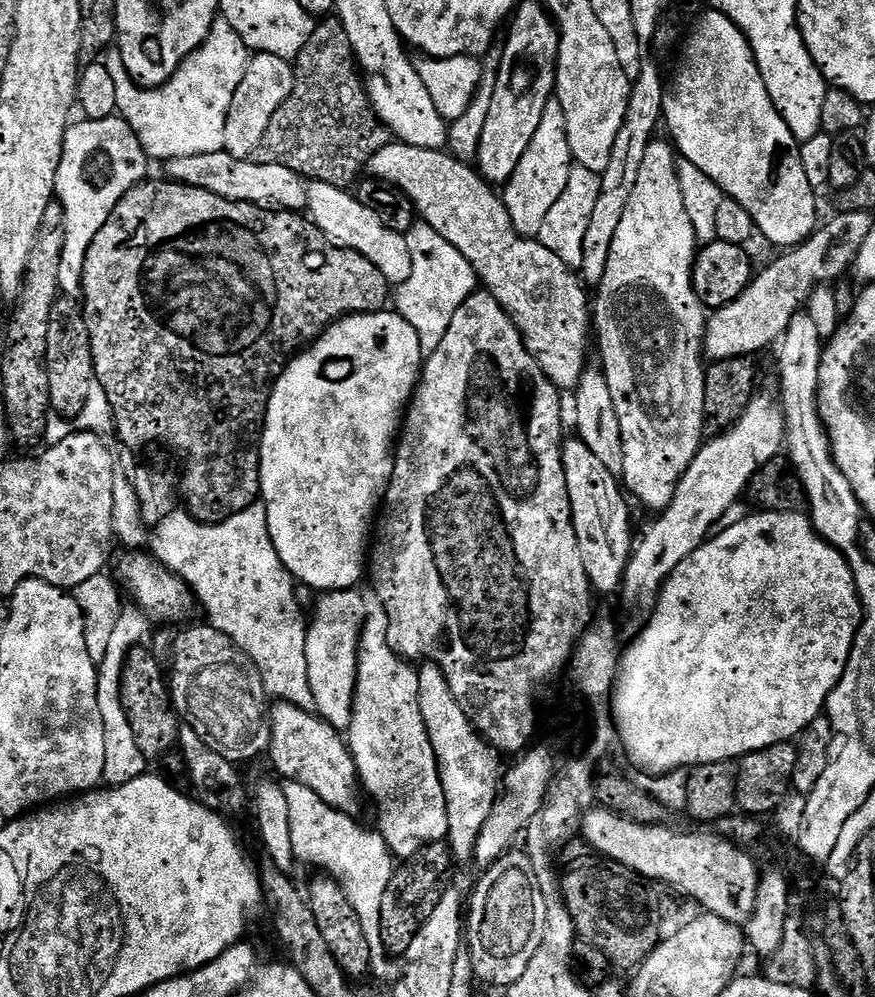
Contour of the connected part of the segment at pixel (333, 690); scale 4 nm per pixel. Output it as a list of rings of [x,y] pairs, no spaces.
[[[356,590],[323,593],[316,604],[316,613],[313,616],[311,613],[308,620],[308,633],[306,634],[306,668],[310,670],[310,692],[314,694],[312,708],[316,716],[341,734],[347,733],[352,721],[360,658],[360,635],[364,629],[364,616],[368,612],[365,597],[360,597],[358,593],[359,591]]]

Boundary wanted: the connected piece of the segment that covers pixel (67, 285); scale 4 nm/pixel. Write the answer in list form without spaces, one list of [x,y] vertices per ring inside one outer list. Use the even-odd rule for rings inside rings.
[[[119,115],[106,119],[80,119],[69,125],[63,138],[55,188],[58,201],[66,213],[66,246],[59,266],[59,284],[65,297],[76,298],[83,293],[86,252],[94,237],[110,218],[114,206],[133,186],[147,177],[150,161],[144,147],[128,121]]]

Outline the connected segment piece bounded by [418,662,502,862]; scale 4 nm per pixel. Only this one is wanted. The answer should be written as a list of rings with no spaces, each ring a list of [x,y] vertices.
[[[431,662],[421,663],[418,671],[418,698],[422,706],[422,720],[426,722],[426,730],[430,734],[430,746],[434,746],[434,754],[440,767],[442,790],[446,794],[446,843],[452,849],[453,861],[471,861],[476,854],[476,843],[478,836],[482,834],[482,826],[486,826],[486,818],[490,818],[490,812],[496,805],[496,797],[502,791],[501,757],[477,732],[470,718],[466,718],[462,706],[458,706],[444,677],[444,671]]]

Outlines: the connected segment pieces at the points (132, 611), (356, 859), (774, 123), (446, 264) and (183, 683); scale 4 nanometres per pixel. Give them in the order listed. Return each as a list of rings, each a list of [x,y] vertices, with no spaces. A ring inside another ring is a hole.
[[[135,606],[121,607],[120,617],[114,626],[114,635],[110,638],[110,646],[96,674],[98,682],[98,714],[102,714],[102,730],[106,734],[106,766],[103,783],[108,786],[125,784],[134,778],[145,775],[149,771],[150,762],[138,750],[138,742],[134,742],[134,730],[130,730],[130,718],[126,718],[126,710],[122,706],[122,670],[133,648],[143,645],[149,639],[150,621],[141,608]]]
[[[293,780],[283,785],[287,805],[290,808],[290,839],[293,842],[293,854],[301,865],[317,864],[317,869],[331,874],[344,887],[344,893],[350,898],[350,906],[358,910],[362,921],[362,930],[366,933],[366,942],[370,942],[372,959],[371,975],[380,980],[391,981],[397,975],[393,957],[384,951],[380,919],[382,918],[382,894],[390,886],[394,871],[394,857],[388,851],[388,843],[379,831],[363,828],[347,811],[330,806],[318,798],[310,786],[302,786]]]
[[[715,10],[700,12],[694,23],[696,25],[680,52],[676,77],[670,80],[664,90],[662,120],[665,125],[668,123],[667,135],[683,159],[694,162],[702,174],[709,176],[720,187],[727,199],[738,202],[742,210],[750,214],[761,237],[764,235],[770,243],[783,246],[802,244],[816,231],[818,219],[817,193],[806,179],[800,144],[767,93],[766,82],[762,82],[760,67],[744,31],[730,18],[726,18],[726,14]]]
[[[418,220],[405,236],[410,251],[411,276],[406,282],[397,285],[394,308],[418,334],[421,355],[427,358],[442,342],[458,307],[477,291],[478,281],[465,255],[450,246],[450,242],[428,223]]]
[[[188,630],[175,637],[170,653],[170,661],[172,660],[172,672],[170,668],[170,691],[172,694],[172,702],[176,705],[176,715],[180,717],[181,721],[187,727],[194,730],[194,734],[198,734],[198,738],[202,738],[202,742],[206,742],[206,746],[210,746],[210,750],[218,750],[218,754],[222,754],[222,758],[232,761],[233,764],[240,766],[243,765],[243,760],[252,760],[255,756],[264,756],[270,746],[270,738],[272,737],[271,731],[266,730],[266,704],[264,708],[264,700],[266,701],[266,693],[264,690],[264,683],[258,674],[258,670],[254,666],[254,662],[250,657],[241,649],[233,644],[230,638],[226,638],[226,634],[221,632],[213,632],[205,630],[205,632],[195,633]]]

